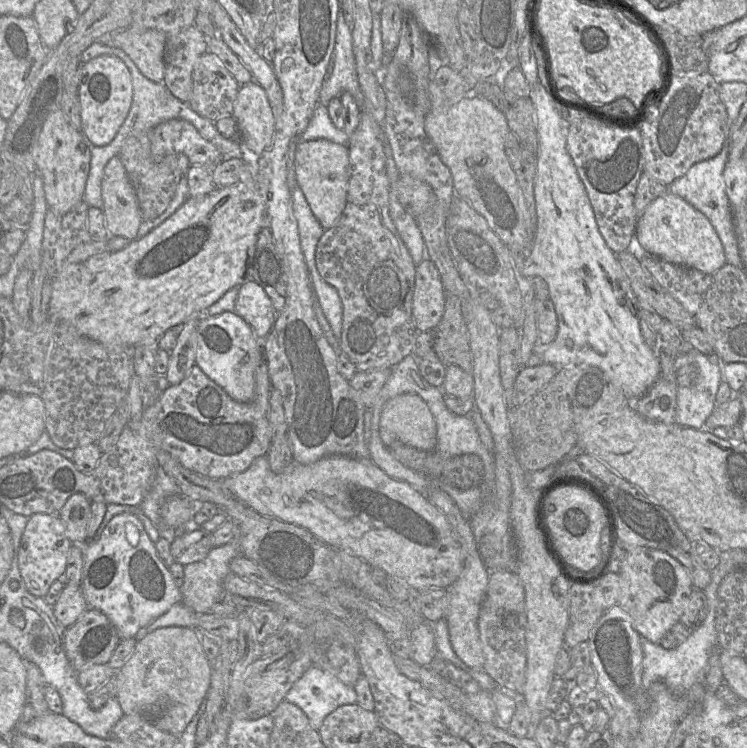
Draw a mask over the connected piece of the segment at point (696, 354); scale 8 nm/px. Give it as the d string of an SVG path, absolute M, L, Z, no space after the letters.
M691 350L678 360L676 372L685 365L697 368L697 378L690 387L678 386L675 422L684 427L700 429L717 406L716 394L722 374L719 374L719 368L709 357L698 350Z

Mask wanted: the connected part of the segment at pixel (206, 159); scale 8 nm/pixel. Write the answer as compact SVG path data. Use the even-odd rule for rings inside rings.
M171 119L154 127L150 131L150 142L155 162L180 153L185 154L192 165L216 165L222 161L218 149L183 119Z

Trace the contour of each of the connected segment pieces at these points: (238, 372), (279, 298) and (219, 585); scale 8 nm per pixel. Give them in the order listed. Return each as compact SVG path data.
M235 311L198 317L196 365L233 400L250 402L255 394L255 374L263 360L262 342Z
M269 227L258 233L251 261L251 280L263 288L276 313L281 312L286 303L287 276Z
M239 539L213 547L201 561L184 566L182 602L196 614L208 613L225 590L223 580L231 572L231 561L241 554Z

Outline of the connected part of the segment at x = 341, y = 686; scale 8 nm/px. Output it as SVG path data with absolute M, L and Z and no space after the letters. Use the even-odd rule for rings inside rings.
M312 665L291 687L285 699L298 706L318 732L327 715L342 705L355 704L354 687Z

